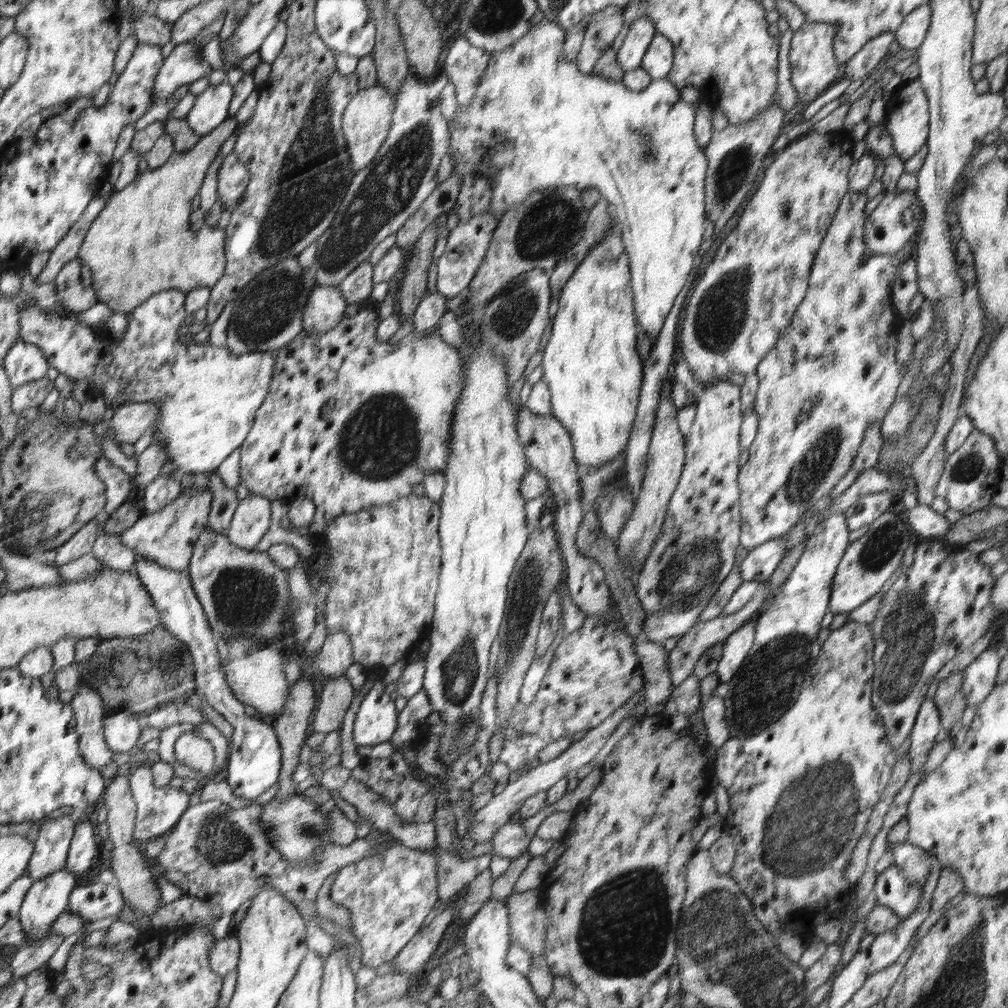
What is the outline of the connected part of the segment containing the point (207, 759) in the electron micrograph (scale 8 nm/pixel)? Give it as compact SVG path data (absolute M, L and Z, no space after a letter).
M186 732L175 742L176 762L197 770L200 776L202 770L212 770L214 766L214 750L208 739L194 732Z

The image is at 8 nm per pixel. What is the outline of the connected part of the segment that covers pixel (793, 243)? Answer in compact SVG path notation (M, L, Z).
M846 103L838 106L828 116L813 124L805 137L790 142L783 151L780 151L776 155L776 159L774 159L768 170L766 170L764 179L756 190L756 194L750 198L750 202L748 202L744 212L742 212L736 228L720 244L720 248L718 248L712 262L704 270L704 276L700 277L696 288L693 288L694 294L690 296L688 306L684 310L684 320L682 320L682 330L680 330L680 342L682 342L680 348L684 348L682 356L688 362L688 366L692 370L697 382L713 383L715 381L726 380L726 378L734 373L746 375L753 371L756 372L760 361L774 348L774 345L778 342L778 338L783 336L786 327L794 317L794 312L798 309L800 303L802 303L809 287L809 276L816 252L820 249L822 240L824 240L824 236L826 236L826 232L830 228L830 223L834 219L834 216L836 216L838 208L840 208L842 198L849 191L848 171L854 162L852 152L855 142L851 131L845 129L843 125L848 109Z

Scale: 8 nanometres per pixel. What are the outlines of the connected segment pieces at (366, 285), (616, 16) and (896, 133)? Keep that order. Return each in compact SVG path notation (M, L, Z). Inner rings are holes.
M366 261L347 274L338 289L347 305L366 304L370 300L373 283L373 265Z
M609 6L600 12L592 14L592 20L587 24L583 36L581 49L575 58L578 70L581 70L582 74L592 74L596 61L606 49L611 48L612 43L616 36L618 36L622 26L624 26L623 9L619 6Z
M918 80L910 82L904 89L896 90L896 96L901 96L902 102L894 112L886 116L884 127L892 139L895 154L906 161L927 141L927 96Z

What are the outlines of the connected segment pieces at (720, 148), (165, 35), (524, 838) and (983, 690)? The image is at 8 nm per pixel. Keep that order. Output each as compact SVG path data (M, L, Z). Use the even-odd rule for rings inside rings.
M773 102L758 118L738 125L729 124L726 128L713 132L709 144L704 149L708 164L704 209L706 219L714 222L714 235L720 234L750 194L762 161L771 153L772 144L782 134L785 113L778 103Z
M142 11L133 22L133 35L141 45L164 45L170 42L171 23L156 18L150 11Z
M507 822L498 830L495 830L491 838L494 847L492 854L506 856L506 858L515 859L520 854L529 854L528 845L531 839L524 832L521 822Z
M987 649L964 670L962 692L966 697L967 706L978 708L986 696L996 688L1001 662L1002 658L996 650Z

